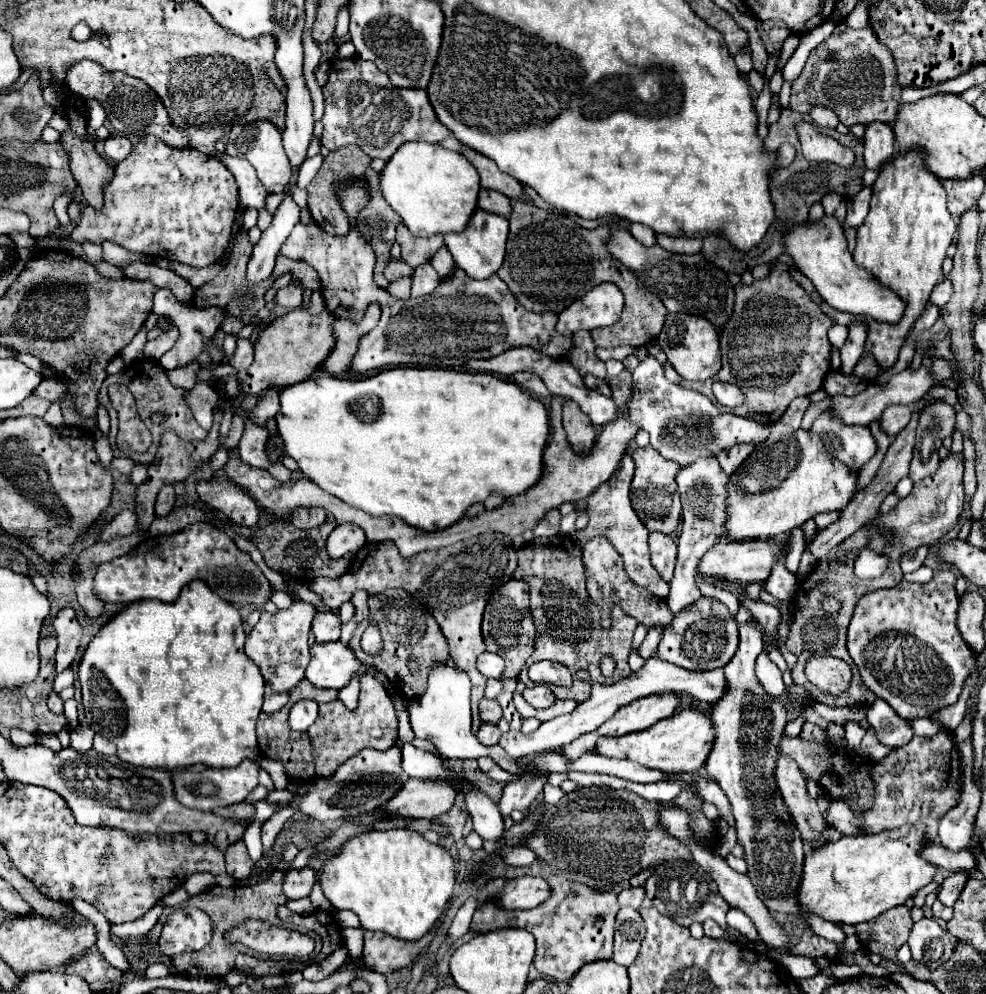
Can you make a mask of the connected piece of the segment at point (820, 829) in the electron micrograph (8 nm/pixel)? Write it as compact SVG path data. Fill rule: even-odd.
M781 752L779 760L775 762L775 784L779 786L779 794L801 836L811 846L821 846L825 840L829 840L831 830L827 828L817 802L805 788L805 776L801 774L799 766Z

